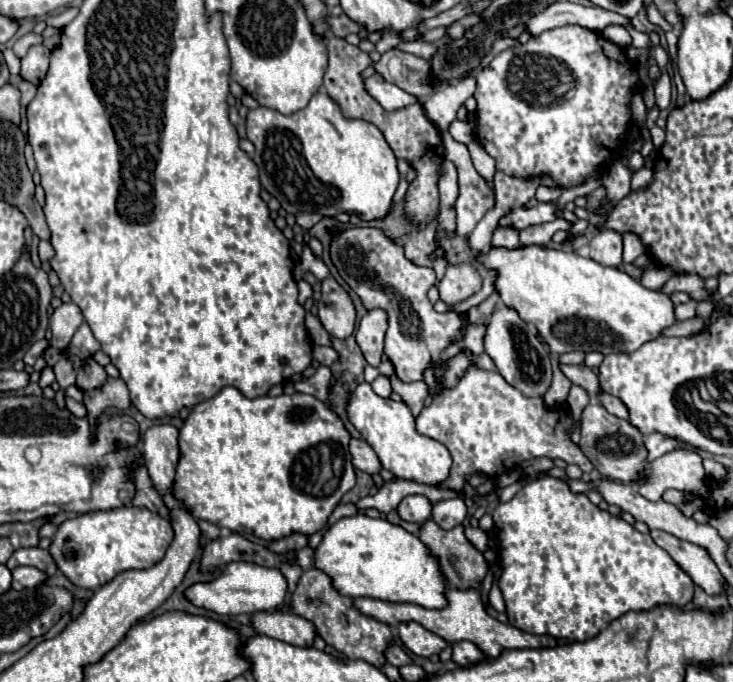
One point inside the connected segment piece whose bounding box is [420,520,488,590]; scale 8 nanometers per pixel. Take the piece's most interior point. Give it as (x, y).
(464, 567)

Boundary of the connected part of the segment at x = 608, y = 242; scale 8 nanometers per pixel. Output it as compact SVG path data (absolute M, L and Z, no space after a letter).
M598 232L590 240L590 258L602 266L614 266L614 252L622 248L622 236L618 232Z

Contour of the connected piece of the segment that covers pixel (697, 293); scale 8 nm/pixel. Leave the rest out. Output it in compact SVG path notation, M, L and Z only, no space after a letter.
M672 276L660 290L664 294L688 292L694 300L706 300L706 296L710 296L710 292L704 288L704 282L700 276Z

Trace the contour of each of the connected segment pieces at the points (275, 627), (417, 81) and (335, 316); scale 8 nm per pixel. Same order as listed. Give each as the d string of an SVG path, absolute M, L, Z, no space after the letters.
M280 610L256 612L252 616L252 624L258 634L266 634L270 638L278 638L294 646L314 644L314 636L316 636L314 624L290 612L280 612Z
M392 48L380 56L380 60L374 64L374 70L386 82L396 84L408 94L426 96L432 92L432 88L428 88L428 80L424 80L424 76L428 76L428 60L414 54Z
M332 276L322 280L322 298L318 302L318 318L330 336L348 338L354 332L354 324L356 324L354 304Z

